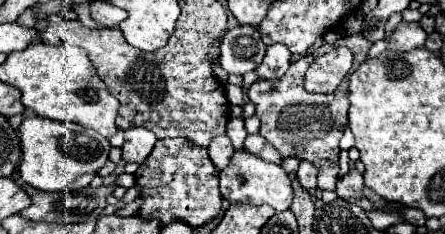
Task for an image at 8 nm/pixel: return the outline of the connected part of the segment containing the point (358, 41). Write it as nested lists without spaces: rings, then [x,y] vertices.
[[[349,35],[349,37],[345,37],[343,41],[345,41],[345,47],[349,47],[349,49],[353,51],[353,57],[355,57],[355,61],[353,61],[353,71],[355,71],[355,69],[367,59],[369,49],[373,47],[373,43],[367,41],[367,37],[363,37],[363,35]]]

